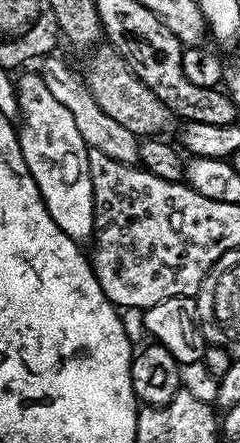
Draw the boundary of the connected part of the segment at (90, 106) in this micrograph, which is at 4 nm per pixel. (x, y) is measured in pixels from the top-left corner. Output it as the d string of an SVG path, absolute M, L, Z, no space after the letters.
M45 58L39 64L41 67L38 67L38 74L42 81L46 81L46 89L50 89L55 99L61 105L66 105L66 110L74 116L74 121L78 124L78 133L82 133L82 141L86 141L91 150L106 153L106 157L114 157L114 161L135 164L140 158L141 140L134 133L130 133L130 129L118 125L118 121L114 121L102 111L98 101L94 101L94 93L90 93L90 89L78 74L77 68L75 71L66 60L56 58Z

